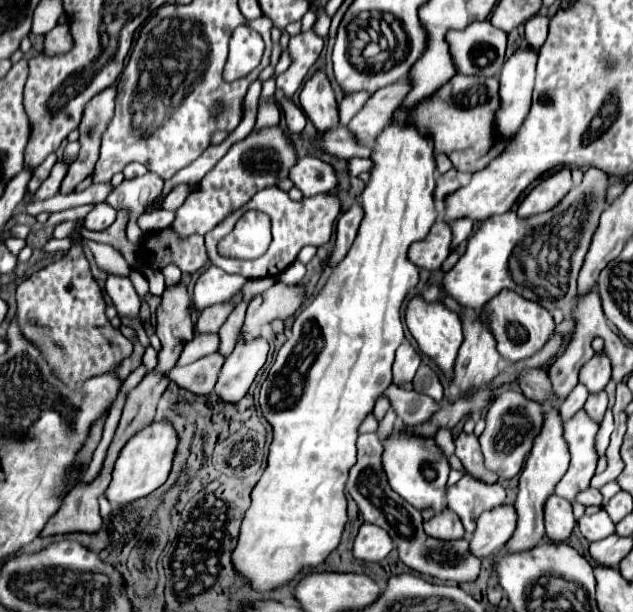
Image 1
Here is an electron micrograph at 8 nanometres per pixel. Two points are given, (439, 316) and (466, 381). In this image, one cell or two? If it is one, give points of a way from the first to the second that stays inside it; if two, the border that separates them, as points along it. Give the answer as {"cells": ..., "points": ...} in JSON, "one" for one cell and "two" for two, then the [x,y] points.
{"cells":"two","points":[[448,308],[455,310],[461,316],[463,326],[463,342],[460,346],[453,367],[453,374],[450,379]]}

